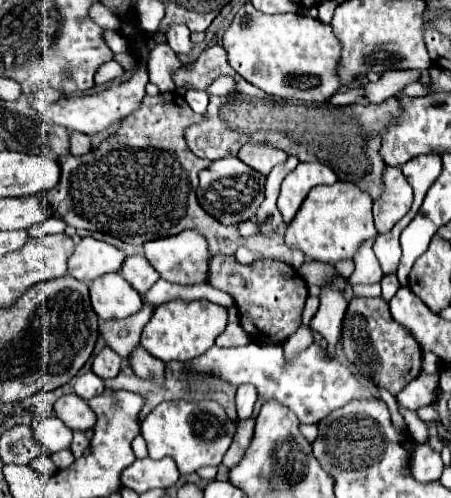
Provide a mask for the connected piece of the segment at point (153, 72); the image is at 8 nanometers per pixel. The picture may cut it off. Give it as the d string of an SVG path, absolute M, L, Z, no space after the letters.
M157 44L156 48L150 52L150 60L148 60L148 74L150 74L150 82L154 82L160 92L172 92L176 90L170 74L180 68L180 60L176 58L176 54L168 44Z

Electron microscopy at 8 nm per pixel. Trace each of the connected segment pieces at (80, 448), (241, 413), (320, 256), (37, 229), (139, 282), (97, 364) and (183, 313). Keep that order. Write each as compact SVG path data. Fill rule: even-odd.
M74 432L74 440L72 440L72 446L70 446L70 450L72 450L72 454L76 456L76 458L80 458L82 454L84 454L84 450L90 446L90 440L86 438L86 434L84 432Z
M248 384L240 386L236 392L238 418L248 418L254 410L254 404L256 404L256 390L252 390L252 386L248 386Z
M338 180L332 186L316 186L300 206L296 218L286 228L288 246L296 246L308 258L336 264L344 258L352 258L358 246L374 238L378 232L372 220L372 198L352 182Z
M46 218L44 222L28 228L28 234L34 236L34 238L42 238L42 236L48 236L48 234L58 234L58 232L64 232L66 228L66 222L60 220L60 218Z
M128 256L122 264L122 276L140 292L144 294L160 276L156 270L150 266L150 262L144 256Z
M108 346L94 358L92 362L92 372L96 372L102 380L108 380L108 378L114 378L118 372L120 372L120 366L122 366L122 358L110 350Z
M170 300L160 304L150 322L144 326L142 330L142 338L140 344L156 358L160 358L162 362L170 362L170 360L192 360L204 354L204 350L210 350L214 346L214 340L218 338L218 334L224 332L228 324L228 310L208 302L208 300Z

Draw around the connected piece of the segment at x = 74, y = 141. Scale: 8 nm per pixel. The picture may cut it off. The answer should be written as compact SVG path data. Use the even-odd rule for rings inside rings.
M70 132L70 154L80 156L90 150L90 136L84 136L80 132Z

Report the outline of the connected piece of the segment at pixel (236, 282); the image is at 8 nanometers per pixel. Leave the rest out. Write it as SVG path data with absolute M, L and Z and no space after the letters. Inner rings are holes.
M218 254L210 262L208 284L222 292L228 292L234 298L240 312L240 324L252 342L284 342L284 338L288 338L288 334L292 334L292 330L296 330L296 326L300 326L302 322L308 288L300 274L284 262L260 260L246 266L240 264L234 256Z

